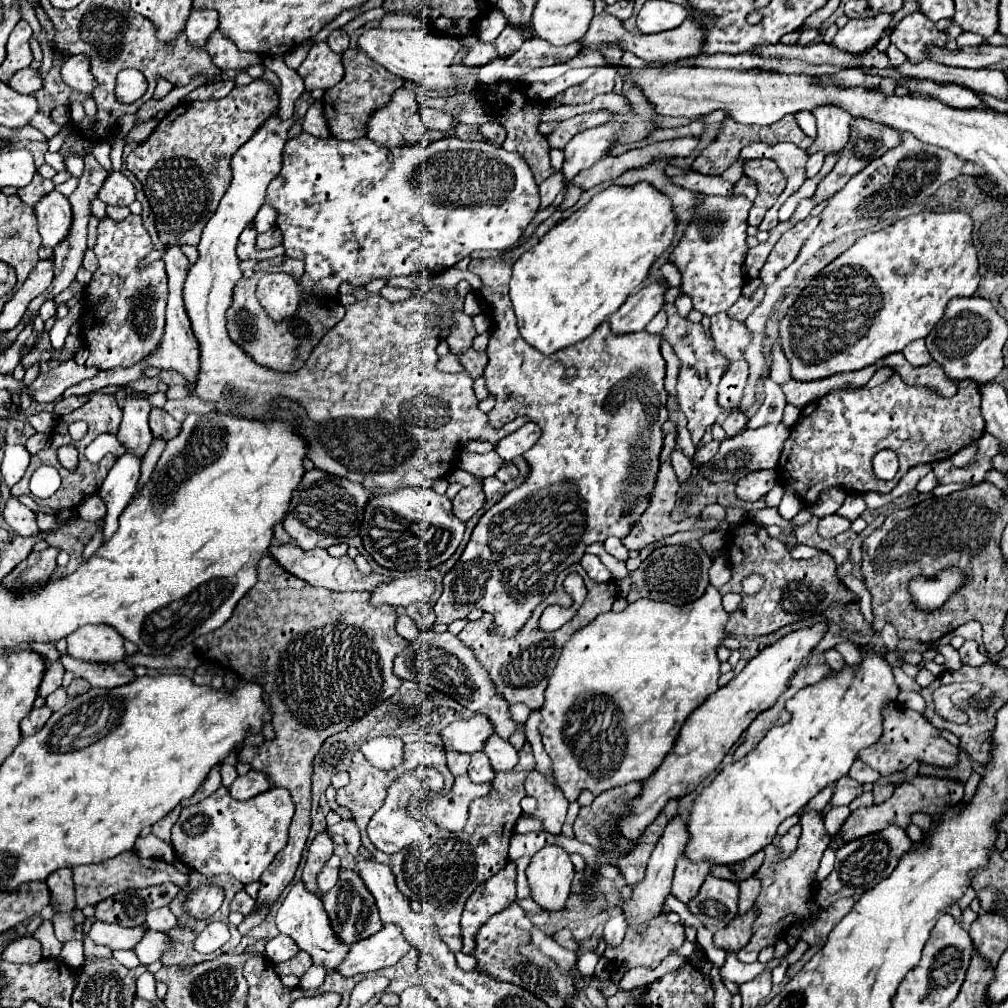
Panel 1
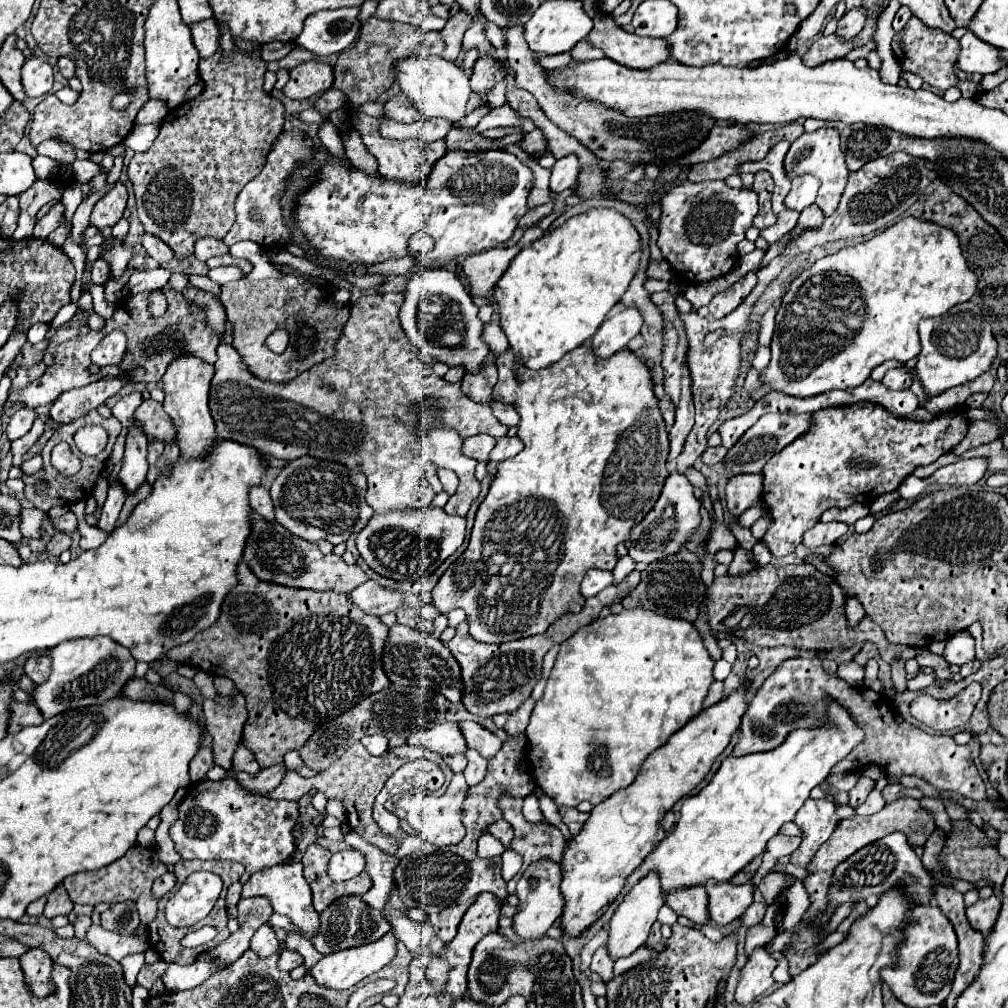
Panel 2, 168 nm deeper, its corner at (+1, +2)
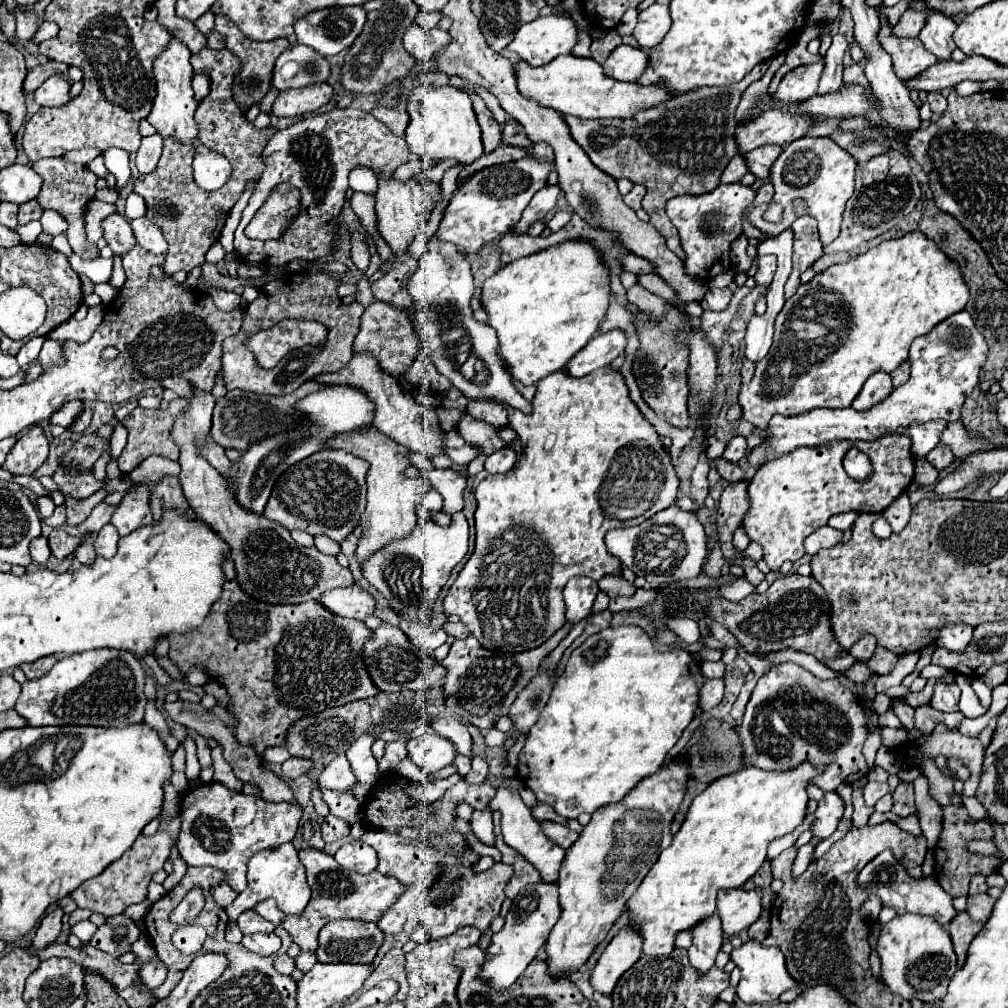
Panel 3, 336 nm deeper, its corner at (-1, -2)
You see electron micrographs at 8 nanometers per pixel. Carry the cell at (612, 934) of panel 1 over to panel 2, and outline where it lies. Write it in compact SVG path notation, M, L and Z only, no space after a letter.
M602 945L602 947L594 953L590 969L596 971L596 973L602 977L604 983L608 983L608 981L612 979L612 967L614 967L614 959L608 959L608 947Z

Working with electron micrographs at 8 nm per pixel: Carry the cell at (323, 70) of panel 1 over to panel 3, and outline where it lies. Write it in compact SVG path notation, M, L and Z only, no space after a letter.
M316 83L312 87L302 87L294 91L282 91L274 105L272 115L276 117L300 117L314 113L332 99L332 87L328 83Z

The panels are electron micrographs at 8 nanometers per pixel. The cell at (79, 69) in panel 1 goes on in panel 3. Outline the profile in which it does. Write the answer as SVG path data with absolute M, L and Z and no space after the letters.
M48 61L44 65L36 65L34 69L28 71L26 79L24 79L24 93L32 93L36 91L36 87L50 75L54 73L65 74L68 72L68 65L60 61Z

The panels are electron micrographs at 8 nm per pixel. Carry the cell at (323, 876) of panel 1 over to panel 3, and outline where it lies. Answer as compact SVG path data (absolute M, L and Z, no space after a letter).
M352 841L346 843L338 849L338 853L334 855L334 859L344 867L344 869L352 869L356 873L370 873L378 867L378 857L376 851L372 847L368 847L362 841Z

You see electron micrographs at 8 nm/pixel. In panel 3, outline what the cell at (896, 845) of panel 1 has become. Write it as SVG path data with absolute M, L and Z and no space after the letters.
M892 851L880 853L876 859L872 859L858 875L860 887L868 895L878 895L882 899L884 907L892 907L896 913L918 913L918 915L930 915L934 917L940 925L946 925L954 919L956 909L952 905L952 897L940 887L940 883L930 877L930 879L912 879L908 877L906 869L894 859Z

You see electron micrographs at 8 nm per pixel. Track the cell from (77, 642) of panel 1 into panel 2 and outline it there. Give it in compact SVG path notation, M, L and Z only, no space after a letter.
M96 637L96 639L70 639L52 649L52 675L46 683L36 685L32 693L34 703L42 711L44 719L58 715L66 709L100 705L112 697L120 695L122 685L134 677L134 665L130 651L120 647L114 639Z

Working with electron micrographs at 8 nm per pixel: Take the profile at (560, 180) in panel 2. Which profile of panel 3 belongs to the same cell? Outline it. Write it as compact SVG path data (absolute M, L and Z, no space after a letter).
M546 185L544 189L540 189L540 191L532 197L532 201L528 203L526 211L522 213L522 219L514 225L512 233L514 233L514 235L526 233L530 225L534 225L536 221L544 219L546 213L556 207L558 195L560 195L560 187L558 187L558 185Z

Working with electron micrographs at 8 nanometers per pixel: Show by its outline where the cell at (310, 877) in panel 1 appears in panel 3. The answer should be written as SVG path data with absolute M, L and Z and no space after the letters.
M310 847L302 849L298 853L298 859L306 869L308 885L312 889L312 899L302 915L294 915L290 917L292 921L282 921L280 925L292 935L294 943L302 951L316 951L320 929L334 919L358 919L358 921L376 923L406 891L406 885L402 885L398 879L386 877L378 871L372 871L366 875L346 871L334 861L332 855L318 849L310 849Z

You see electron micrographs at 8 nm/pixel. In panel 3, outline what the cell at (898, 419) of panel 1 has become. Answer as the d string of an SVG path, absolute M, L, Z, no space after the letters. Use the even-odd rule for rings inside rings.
M886 435L878 441L858 441L858 443L834 441L834 443L814 445L814 447L798 447L796 451L790 451L758 467L756 475L748 483L750 507L744 515L742 527L746 529L746 535L750 541L762 543L768 567L772 571L778 571L778 567L784 561L798 561L804 555L804 539L810 533L814 533L818 527L824 527L832 515L846 513L846 511L856 511L856 513L884 511L902 491L906 491L906 487L912 483L912 475L914 475L914 457L910 453L910 437L906 435ZM850 447L864 451L872 461L874 473L864 481L856 481L848 477L842 467L842 459Z

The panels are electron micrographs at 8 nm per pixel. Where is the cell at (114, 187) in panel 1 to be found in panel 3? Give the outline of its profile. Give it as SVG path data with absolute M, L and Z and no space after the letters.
M114 213L108 219L104 219L102 227L104 227L104 239L108 241L114 255L122 257L122 255L126 255L126 251L130 251L136 245L130 221L126 217Z

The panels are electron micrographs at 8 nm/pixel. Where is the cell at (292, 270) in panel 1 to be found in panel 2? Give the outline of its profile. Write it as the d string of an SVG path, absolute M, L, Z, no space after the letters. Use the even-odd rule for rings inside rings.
M288 275L282 281L262 279L262 281L230 281L222 285L220 299L226 307L228 321L234 327L234 347L244 357L248 369L268 381L288 381L310 369L312 365L334 355L334 343L348 321L350 307L334 303L334 293L324 287L308 285L302 275ZM286 329L290 333L290 343L284 353L276 355L264 347L264 339L276 331Z

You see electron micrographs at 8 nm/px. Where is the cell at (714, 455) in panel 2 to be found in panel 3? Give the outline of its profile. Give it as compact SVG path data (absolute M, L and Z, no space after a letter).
M716 459L716 461L714 461L714 465L718 467L718 473L720 473L720 477L722 477L722 479L726 479L728 483L746 481L746 477L744 477L744 471L742 471L738 465L734 465L734 463L728 463L726 459Z

